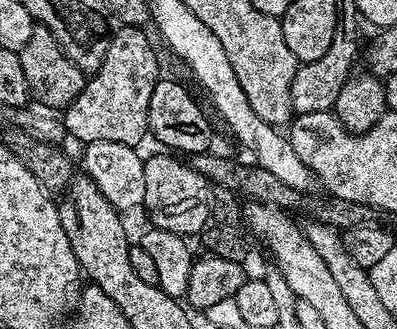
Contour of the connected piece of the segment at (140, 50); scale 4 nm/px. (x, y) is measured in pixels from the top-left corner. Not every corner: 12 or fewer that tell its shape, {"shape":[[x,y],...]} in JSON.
{"shape":[[142,28],[110,34],[64,130],[138,146],[161,79]]}

